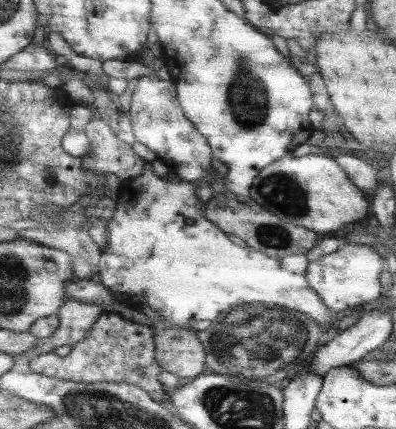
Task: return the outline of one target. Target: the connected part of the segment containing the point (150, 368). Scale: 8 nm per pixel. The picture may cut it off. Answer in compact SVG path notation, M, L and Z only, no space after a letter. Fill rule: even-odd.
M105 311L93 327L93 333L87 341L71 345L71 353L67 357L59 357L55 353L45 353L31 359L31 371L39 375L57 377L63 381L75 383L127 383L141 387L147 391L157 403L167 401L167 393L161 383L161 365L157 363L157 329L155 325L139 325L127 321L119 311ZM165 399L165 401L161 401Z

